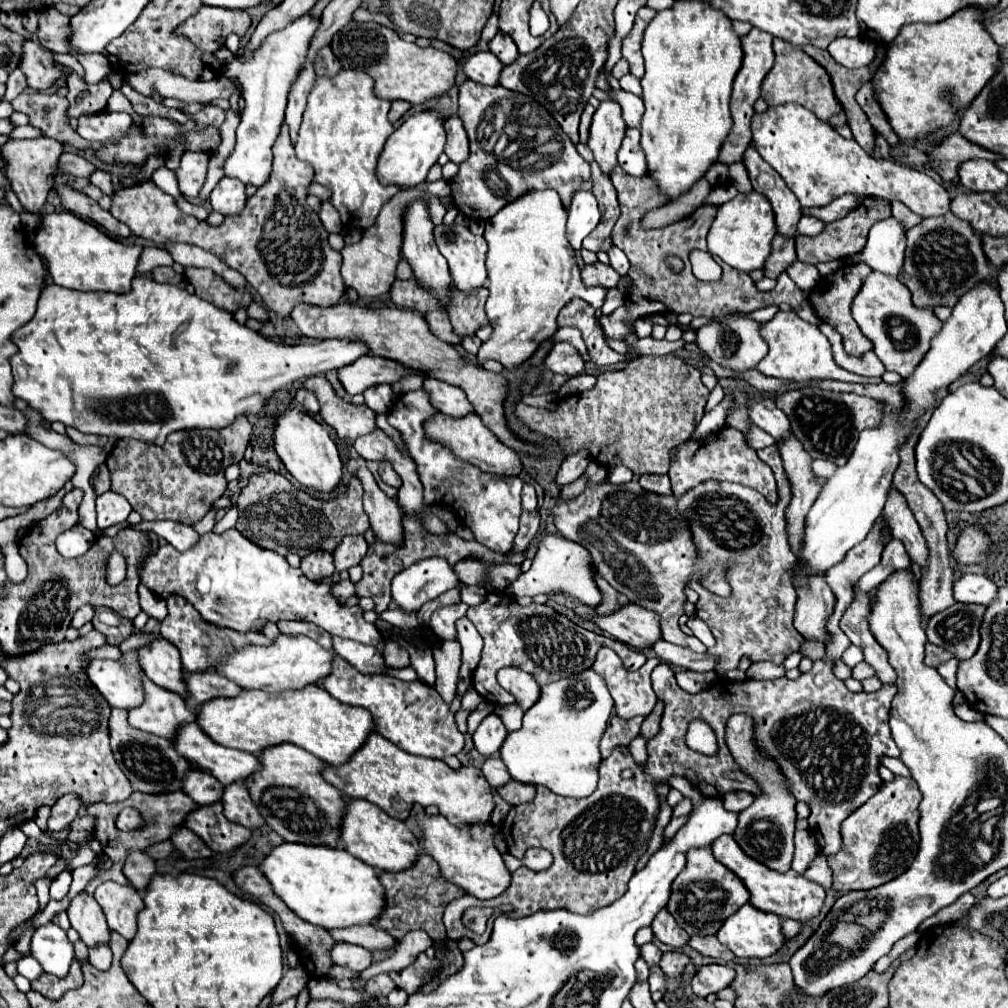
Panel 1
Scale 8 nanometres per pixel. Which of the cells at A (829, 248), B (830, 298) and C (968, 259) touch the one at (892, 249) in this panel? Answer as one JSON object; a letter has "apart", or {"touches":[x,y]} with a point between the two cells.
{"A":{"touches":[866,236]},"B":{"touches":[861,262]},"C":{"touches":[904,254]}}

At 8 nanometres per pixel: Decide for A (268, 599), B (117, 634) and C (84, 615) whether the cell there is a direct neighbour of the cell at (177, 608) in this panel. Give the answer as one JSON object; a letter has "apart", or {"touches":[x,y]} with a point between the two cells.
{"A":{"touches":[206,620]},"B":"apart","C":"apart"}

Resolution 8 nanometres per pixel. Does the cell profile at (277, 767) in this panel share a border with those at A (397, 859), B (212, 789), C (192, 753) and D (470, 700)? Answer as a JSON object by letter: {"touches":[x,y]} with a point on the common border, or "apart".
{"A":{"touches":[340,822]},"B":"apart","C":{"touches":[254,770]},"D":"apart"}

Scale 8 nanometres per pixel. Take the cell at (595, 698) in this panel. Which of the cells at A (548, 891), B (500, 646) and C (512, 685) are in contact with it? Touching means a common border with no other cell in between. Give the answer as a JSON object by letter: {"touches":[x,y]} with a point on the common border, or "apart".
{"A":{"touches":[574,796]},"B":{"touches":[567,677]},"C":{"touches":[535,701]}}

